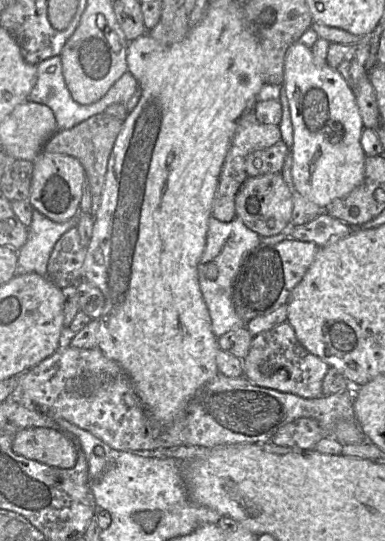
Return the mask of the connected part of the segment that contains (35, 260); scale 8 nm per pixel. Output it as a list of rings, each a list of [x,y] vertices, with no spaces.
[[[33,208],[26,243],[17,250],[16,275],[36,273],[47,276],[48,260],[55,243],[65,232],[77,225],[77,216],[58,223]]]

